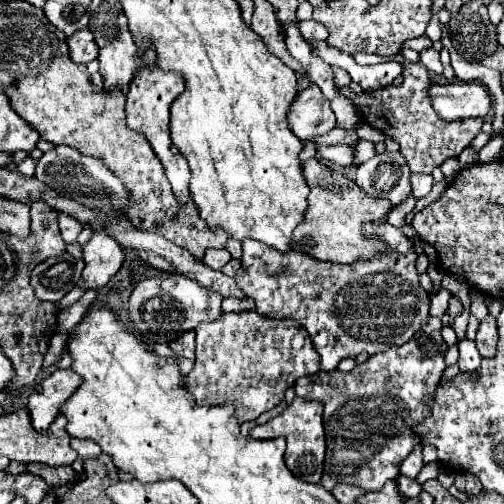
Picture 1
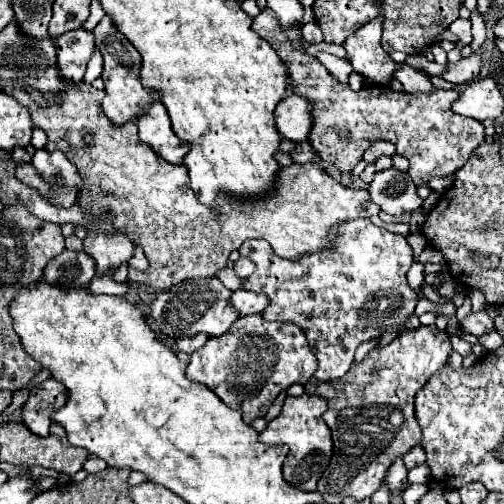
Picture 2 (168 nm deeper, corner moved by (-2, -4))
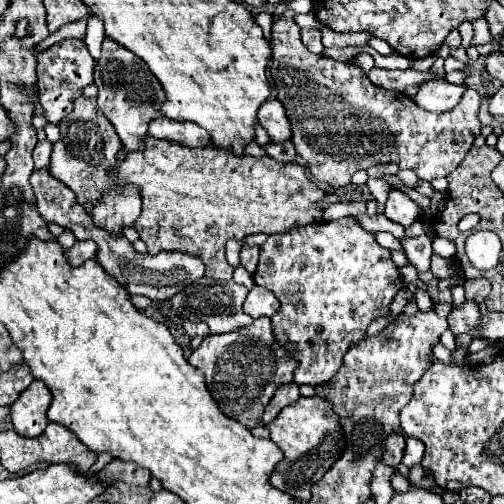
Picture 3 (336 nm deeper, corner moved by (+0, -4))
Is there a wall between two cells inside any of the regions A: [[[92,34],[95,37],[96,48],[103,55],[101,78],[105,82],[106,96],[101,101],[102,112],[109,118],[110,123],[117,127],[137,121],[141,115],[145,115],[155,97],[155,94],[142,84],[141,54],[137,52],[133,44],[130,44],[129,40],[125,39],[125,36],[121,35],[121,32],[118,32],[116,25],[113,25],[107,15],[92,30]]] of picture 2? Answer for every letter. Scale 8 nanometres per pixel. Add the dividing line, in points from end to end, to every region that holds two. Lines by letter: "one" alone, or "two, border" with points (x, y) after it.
A: one

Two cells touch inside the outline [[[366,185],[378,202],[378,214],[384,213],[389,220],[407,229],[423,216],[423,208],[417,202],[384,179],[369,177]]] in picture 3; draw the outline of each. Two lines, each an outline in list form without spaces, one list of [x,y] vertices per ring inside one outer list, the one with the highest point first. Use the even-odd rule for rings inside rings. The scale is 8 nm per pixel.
[[[370,178],[367,180],[367,188],[378,202],[378,214],[384,213],[384,203],[387,201],[388,189],[392,185],[382,178]]]
[[[393,186],[388,189],[384,214],[389,220],[393,220],[407,229],[423,216],[423,212],[423,208],[401,190]]]

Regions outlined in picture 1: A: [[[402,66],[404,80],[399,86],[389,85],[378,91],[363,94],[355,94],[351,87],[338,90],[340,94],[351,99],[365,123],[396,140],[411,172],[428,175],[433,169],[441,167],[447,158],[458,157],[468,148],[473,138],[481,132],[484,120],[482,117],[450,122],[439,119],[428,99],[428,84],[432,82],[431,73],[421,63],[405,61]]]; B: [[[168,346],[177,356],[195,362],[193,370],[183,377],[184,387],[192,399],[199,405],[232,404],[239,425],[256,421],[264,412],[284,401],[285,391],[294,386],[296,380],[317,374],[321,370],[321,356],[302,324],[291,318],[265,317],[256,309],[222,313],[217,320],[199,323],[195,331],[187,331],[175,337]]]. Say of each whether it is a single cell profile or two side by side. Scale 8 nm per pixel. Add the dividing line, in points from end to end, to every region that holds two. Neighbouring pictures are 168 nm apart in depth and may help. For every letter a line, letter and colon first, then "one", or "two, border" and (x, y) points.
A: one
B: two, border (195, 331), (195, 346), (195, 360)

